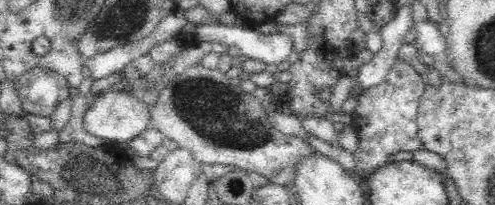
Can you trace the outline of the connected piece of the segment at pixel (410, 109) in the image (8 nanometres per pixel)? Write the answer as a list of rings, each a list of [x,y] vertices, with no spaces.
[[[395,60],[385,80],[359,96],[359,104],[352,113],[351,125],[357,134],[357,146],[352,156],[361,177],[369,177],[374,171],[388,166],[390,156],[397,152],[413,154],[424,150],[416,121],[425,90],[426,84],[413,65]]]

